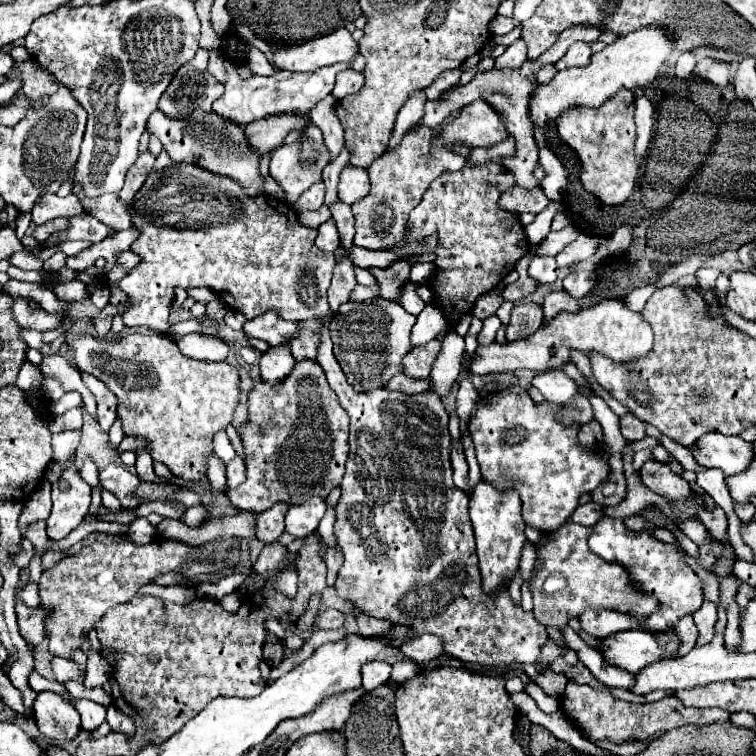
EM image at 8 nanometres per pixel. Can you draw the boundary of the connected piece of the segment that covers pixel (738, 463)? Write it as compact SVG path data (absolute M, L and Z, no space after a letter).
M706 431L694 443L694 459L704 467L718 467L726 475L744 471L752 459L752 445L740 437L726 437L718 431Z

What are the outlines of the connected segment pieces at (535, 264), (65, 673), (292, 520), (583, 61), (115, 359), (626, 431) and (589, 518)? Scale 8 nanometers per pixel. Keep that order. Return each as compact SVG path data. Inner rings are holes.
M534 257L528 267L528 275L538 283L554 283L560 275L560 267L554 257Z
M54 657L52 671L56 675L56 681L60 681L60 683L66 683L66 681L72 681L72 679L82 679L84 677L84 673L80 671L78 663L74 663L70 659L60 659L60 657Z
M314 495L310 501L302 505L290 505L286 513L286 533L294 537L306 537L314 533L324 513L326 513L326 503L318 495Z
M578 41L574 43L568 53L556 63L558 69L568 69L568 67L586 67L590 63L590 57L592 57L592 49L590 49L590 43L584 43L584 41Z
M62 331L60 337L68 343L80 371L88 371L100 381L104 381L118 397L118 415L126 435L146 437L150 441L150 451L154 461L166 463L166 467L184 481L198 481L206 473L206 455L212 451L212 437L216 431L226 429L232 421L232 413L238 401L240 379L238 371L228 363L196 361L180 353L174 339L168 335L140 335L132 333L108 341L104 337L94 337L88 333Z
M634 415L622 417L620 419L620 429L622 429L624 439L628 439L628 441L638 441L638 439L644 439L646 437L644 423L638 417L634 417Z
M590 501L590 503L576 507L576 511L568 517L568 521L584 525L584 527L592 527L600 517L602 517L602 507L598 507L596 503Z

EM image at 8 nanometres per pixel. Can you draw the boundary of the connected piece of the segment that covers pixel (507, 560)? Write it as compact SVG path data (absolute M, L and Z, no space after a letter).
M480 481L470 497L470 519L476 535L476 551L480 559L480 571L482 571L482 587L486 591L494 593L502 583L510 581L518 569L520 551L526 543L524 535L524 519L520 515L520 497L516 489L498 491L494 485Z

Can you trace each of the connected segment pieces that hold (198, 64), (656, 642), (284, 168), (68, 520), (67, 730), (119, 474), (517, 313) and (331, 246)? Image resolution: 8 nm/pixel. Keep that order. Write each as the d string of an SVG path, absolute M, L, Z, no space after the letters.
M200 49L190 63L178 69L174 81L162 95L158 109L166 115L182 117L194 109L212 111L212 103L224 93L224 85L208 73L208 51Z
M624 631L604 637L600 651L608 663L628 673L638 673L642 667L660 661L666 653L666 645L654 633Z
M310 123L300 139L292 145L280 145L274 153L272 153L272 159L270 159L270 175L278 181L278 185L286 191L286 199L290 203L294 203L298 199L298 195L302 191L306 191L310 185L322 181L322 169L326 167L326 163L330 161L330 151L324 143L324 137L322 137L322 131Z
M74 463L52 483L52 513L46 519L50 539L62 539L80 525L90 507L90 491Z
M42 691L34 701L34 719L44 737L52 741L72 741L80 731L78 711L58 693Z
M110 463L104 471L100 471L100 483L120 499L122 507L136 507L130 503L130 495L134 493L134 487L138 487L138 477L126 471L124 465Z
M520 301L512 309L512 317L506 329L506 339L514 341L514 339L528 337L534 331L538 331L540 325L542 325L542 305Z
M330 219L326 223L322 223L318 227L318 237L316 237L316 247L320 251L326 251L326 253L332 253L340 243L340 235L338 235L338 229L336 229L336 223Z

